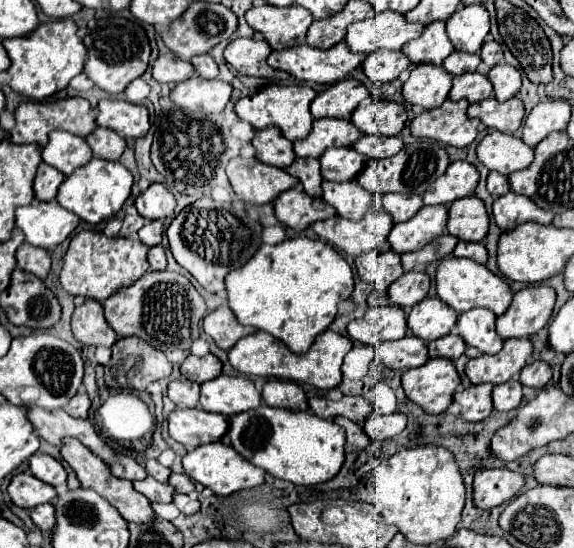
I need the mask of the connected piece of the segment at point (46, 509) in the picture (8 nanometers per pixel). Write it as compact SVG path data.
M44 503L44 505L30 509L30 519L38 529L50 531L54 527L54 507L52 507L52 503Z

